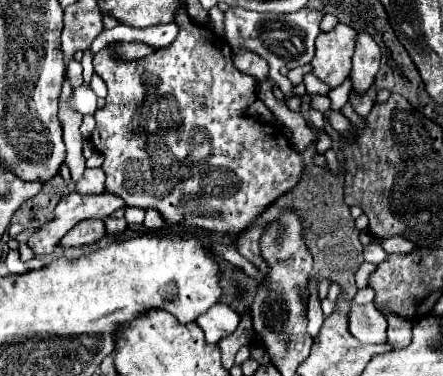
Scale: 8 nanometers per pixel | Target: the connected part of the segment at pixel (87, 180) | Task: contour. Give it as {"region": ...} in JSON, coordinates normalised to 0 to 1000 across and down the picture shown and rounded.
{"region":[[[192,449],[187,476],[174,487],[174,513],[228,513],[237,508],[237,460],[233,449]]]}

